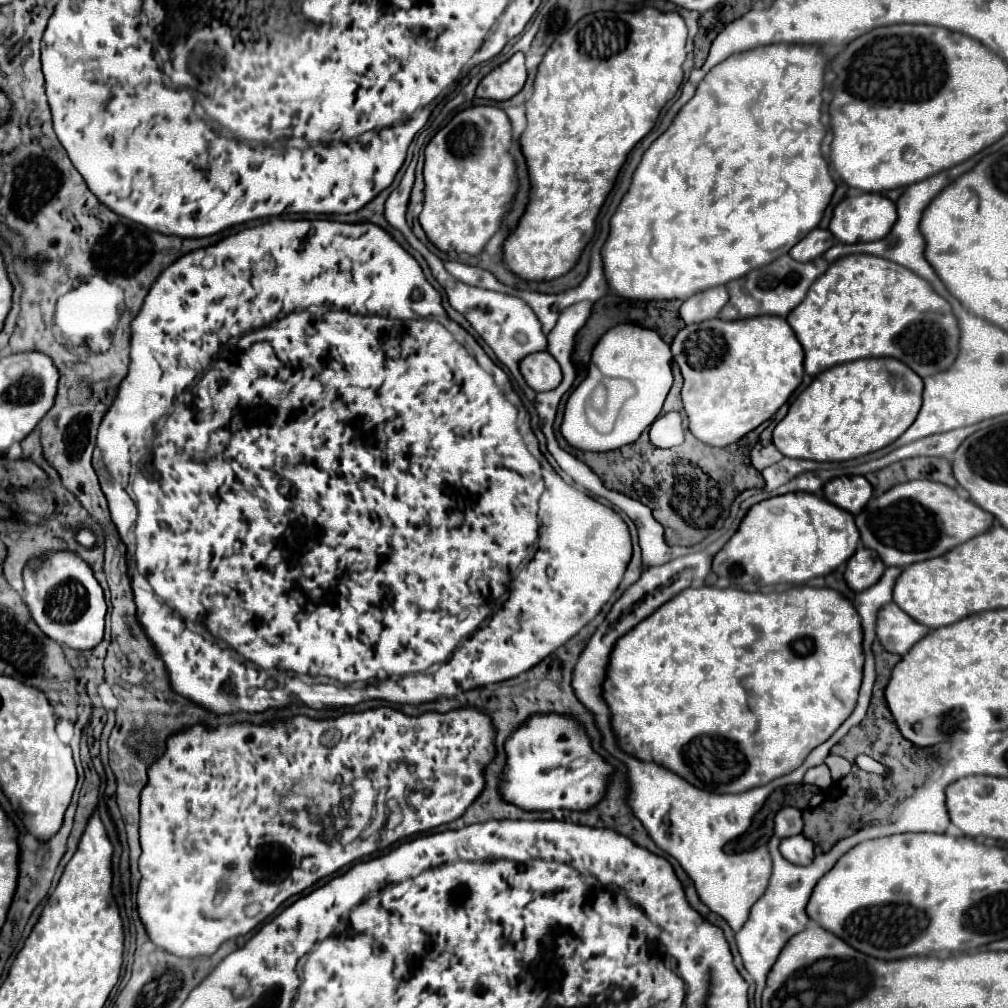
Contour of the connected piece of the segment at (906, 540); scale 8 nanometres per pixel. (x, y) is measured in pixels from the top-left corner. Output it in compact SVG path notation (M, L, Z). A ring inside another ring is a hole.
M912 480L894 486L878 498L872 498L856 516L860 540L866 548L880 554L886 566L910 566L928 558L936 558L954 546L986 532L994 524L994 516L972 500L956 494L954 488L934 480Z

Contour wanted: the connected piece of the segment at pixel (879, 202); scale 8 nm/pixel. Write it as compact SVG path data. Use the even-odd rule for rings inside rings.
M864 192L860 196L848 196L844 198L836 208L834 216L830 220L830 232L844 244L856 244L856 242L872 242L872 240L882 240L890 228L896 222L896 204L888 200L884 194L870 194Z

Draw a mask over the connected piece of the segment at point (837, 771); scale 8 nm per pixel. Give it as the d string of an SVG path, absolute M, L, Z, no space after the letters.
M828 756L826 758L826 764L828 764L828 768L832 770L832 780L834 782L838 782L840 778L844 778L850 770L852 770L852 762L848 762L846 758L842 758L842 756Z

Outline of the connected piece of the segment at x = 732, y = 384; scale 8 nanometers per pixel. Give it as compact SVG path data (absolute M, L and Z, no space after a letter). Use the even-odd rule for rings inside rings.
M754 316L736 322L714 318L698 324L688 324L680 328L672 338L670 350L684 378L682 400L690 420L690 432L710 446L734 444L742 436L758 428L762 422L770 420L778 412L778 408L786 404L804 376L804 350L786 318L778 316Z

